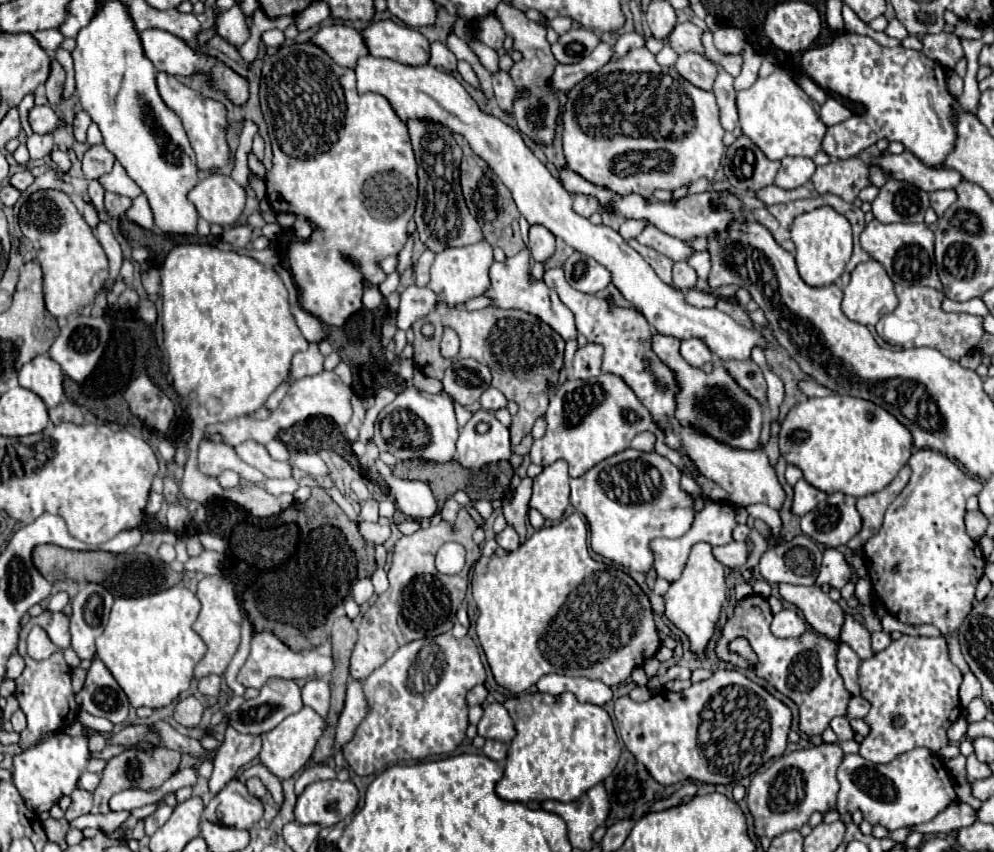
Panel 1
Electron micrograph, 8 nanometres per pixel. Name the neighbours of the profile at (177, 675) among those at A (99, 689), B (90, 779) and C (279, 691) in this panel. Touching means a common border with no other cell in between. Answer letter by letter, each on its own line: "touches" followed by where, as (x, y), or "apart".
A: touches (116, 681)
B: apart
C: apart

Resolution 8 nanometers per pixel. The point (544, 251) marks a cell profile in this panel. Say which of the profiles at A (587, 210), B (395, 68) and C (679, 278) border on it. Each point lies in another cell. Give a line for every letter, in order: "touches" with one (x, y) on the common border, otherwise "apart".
A: apart
B: touches (546, 228)
C: apart

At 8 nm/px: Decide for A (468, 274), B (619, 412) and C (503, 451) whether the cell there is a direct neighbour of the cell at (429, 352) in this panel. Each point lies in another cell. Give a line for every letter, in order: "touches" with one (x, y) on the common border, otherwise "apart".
A: touches (449, 305)
B: touches (547, 406)
C: touches (509, 438)

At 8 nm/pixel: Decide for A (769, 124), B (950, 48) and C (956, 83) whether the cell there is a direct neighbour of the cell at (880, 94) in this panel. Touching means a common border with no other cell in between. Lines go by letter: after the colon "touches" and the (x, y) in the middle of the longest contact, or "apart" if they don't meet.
A: touches (823, 137)
B: touches (932, 59)
C: touches (946, 84)

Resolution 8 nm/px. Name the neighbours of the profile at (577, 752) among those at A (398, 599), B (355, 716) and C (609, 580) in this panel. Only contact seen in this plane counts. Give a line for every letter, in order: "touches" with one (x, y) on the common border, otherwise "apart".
A: apart
B: apart
C: touches (521, 692)

